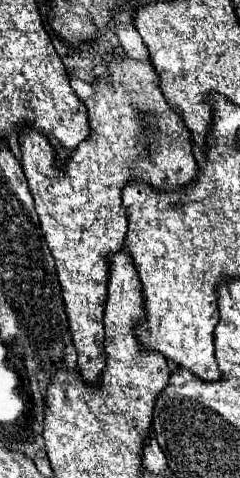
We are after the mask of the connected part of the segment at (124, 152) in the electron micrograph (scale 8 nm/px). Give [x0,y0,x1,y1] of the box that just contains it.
[18,52,198,384]

